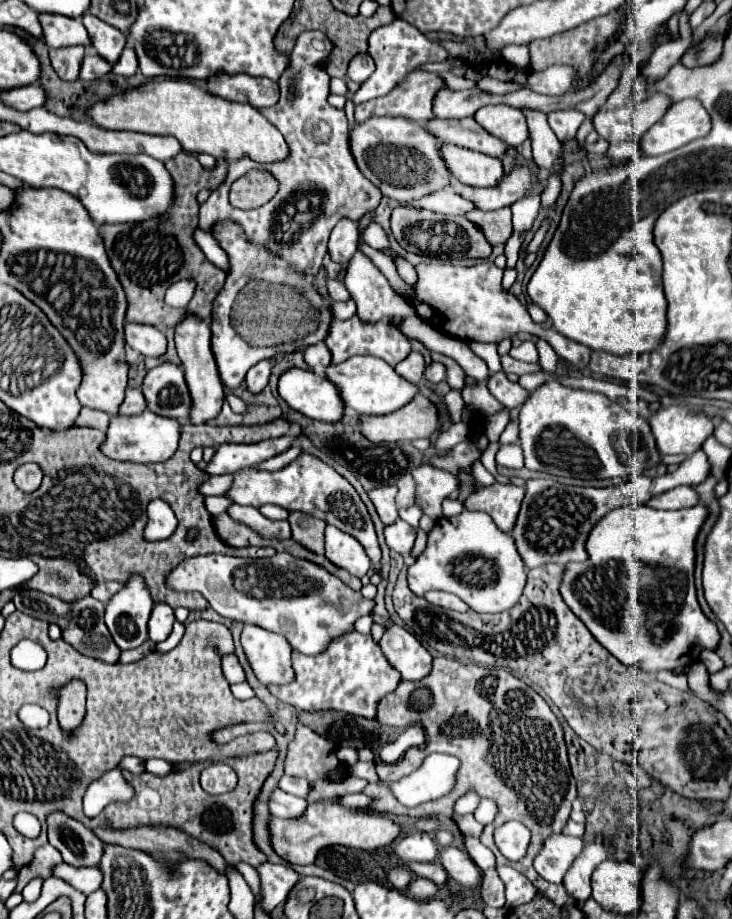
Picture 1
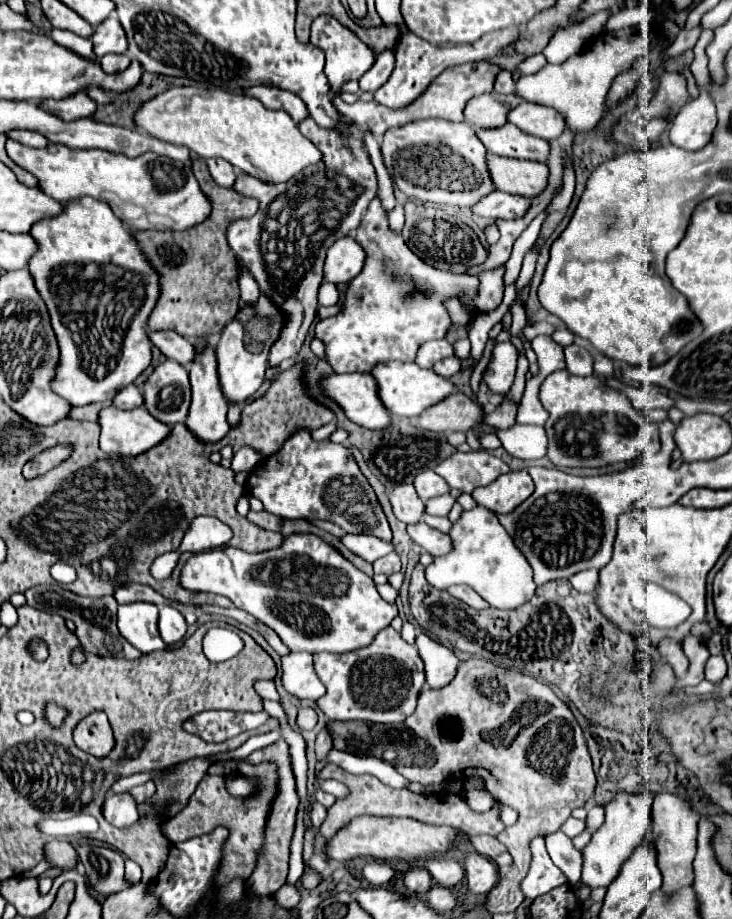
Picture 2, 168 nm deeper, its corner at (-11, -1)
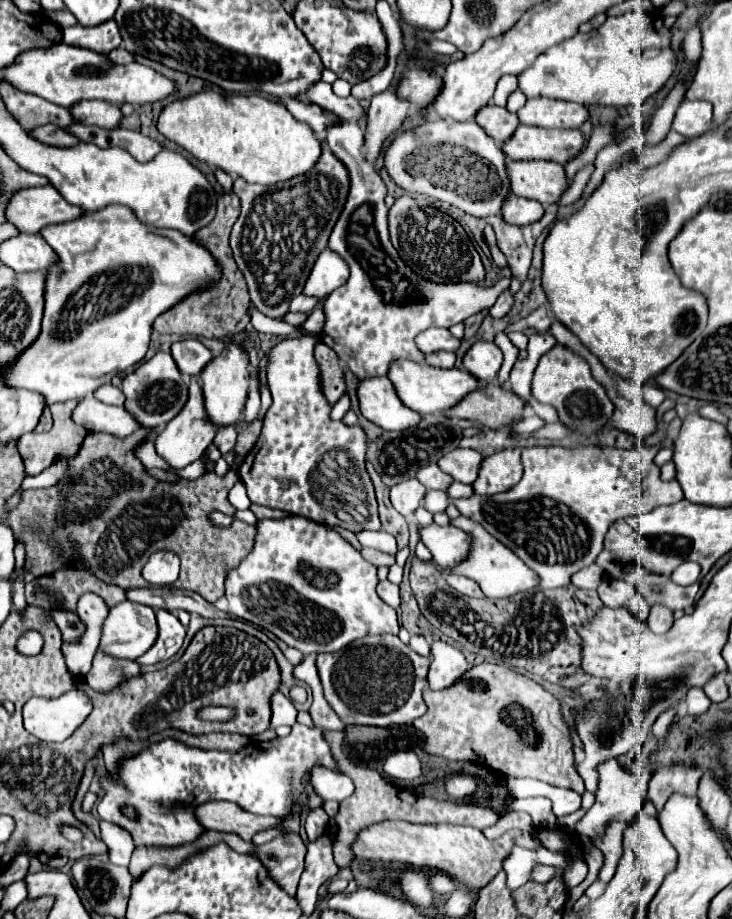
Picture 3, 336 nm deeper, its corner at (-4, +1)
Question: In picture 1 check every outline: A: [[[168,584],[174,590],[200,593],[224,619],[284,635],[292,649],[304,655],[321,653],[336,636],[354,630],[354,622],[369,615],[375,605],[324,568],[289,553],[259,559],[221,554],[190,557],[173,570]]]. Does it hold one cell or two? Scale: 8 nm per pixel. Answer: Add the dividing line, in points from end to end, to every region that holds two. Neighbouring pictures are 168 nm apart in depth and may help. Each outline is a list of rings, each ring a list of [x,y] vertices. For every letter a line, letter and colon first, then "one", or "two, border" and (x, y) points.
A: one

